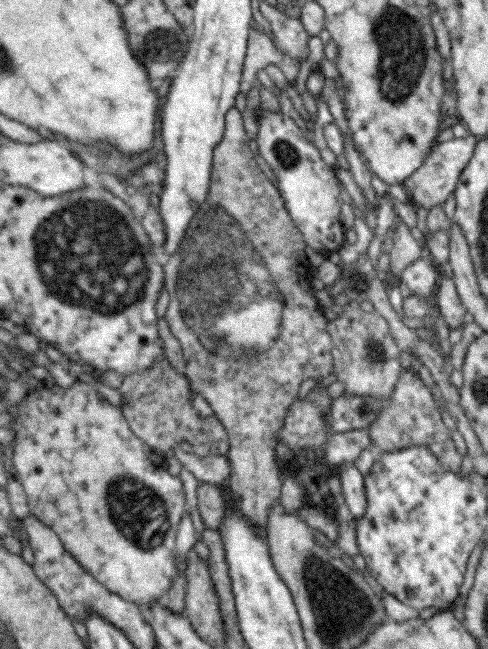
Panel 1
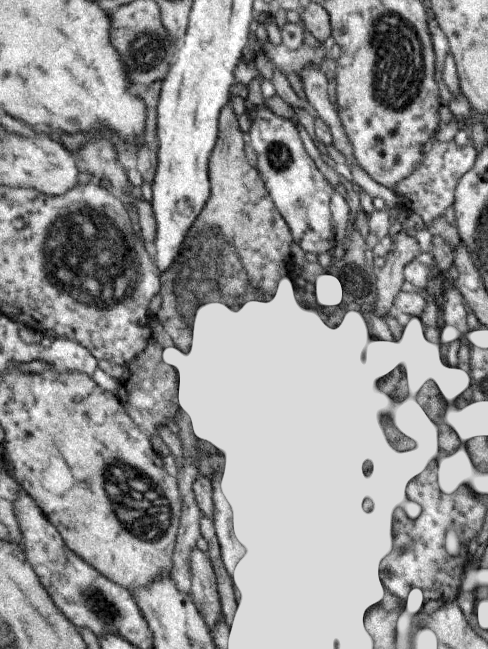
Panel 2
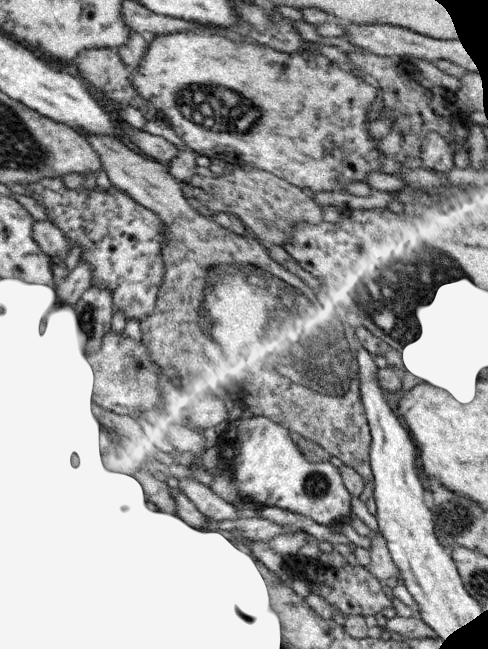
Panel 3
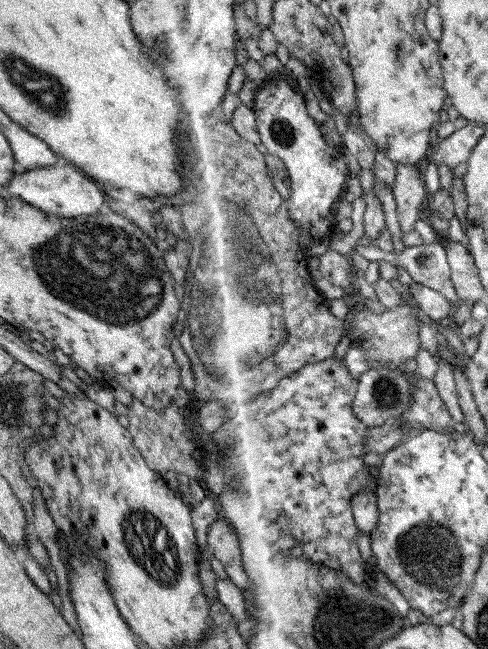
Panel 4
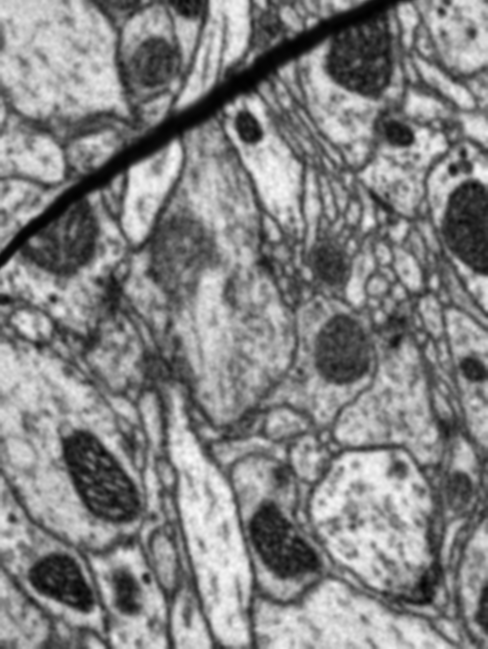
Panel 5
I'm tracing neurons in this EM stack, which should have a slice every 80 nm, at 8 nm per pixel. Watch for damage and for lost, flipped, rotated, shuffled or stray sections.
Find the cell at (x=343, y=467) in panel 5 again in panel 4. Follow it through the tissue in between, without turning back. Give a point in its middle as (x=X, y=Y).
(x=439, y=506)

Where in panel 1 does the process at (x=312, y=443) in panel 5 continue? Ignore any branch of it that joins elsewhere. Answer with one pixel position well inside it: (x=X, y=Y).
(x=351, y=482)

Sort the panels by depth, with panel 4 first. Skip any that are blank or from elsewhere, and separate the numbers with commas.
4, 3, 1, 2, 5

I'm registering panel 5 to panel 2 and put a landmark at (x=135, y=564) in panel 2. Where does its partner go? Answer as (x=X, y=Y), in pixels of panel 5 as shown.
(x=104, y=550)

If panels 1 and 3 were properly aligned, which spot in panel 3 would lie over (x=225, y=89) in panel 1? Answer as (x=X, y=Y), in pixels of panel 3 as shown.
(x=388, y=506)

